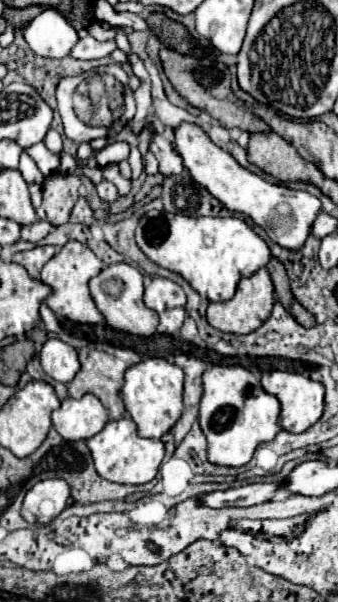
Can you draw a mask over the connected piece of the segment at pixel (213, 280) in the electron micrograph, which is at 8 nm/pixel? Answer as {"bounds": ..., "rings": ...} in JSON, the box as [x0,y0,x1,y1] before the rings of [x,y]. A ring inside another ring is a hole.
{"bounds":[135,211,271,301],"rings":[[[147,211],[135,229],[139,249],[157,265],[179,273],[209,301],[227,301],[235,295],[241,277],[249,277],[271,259],[267,243],[239,217],[204,217],[185,213]]]}

